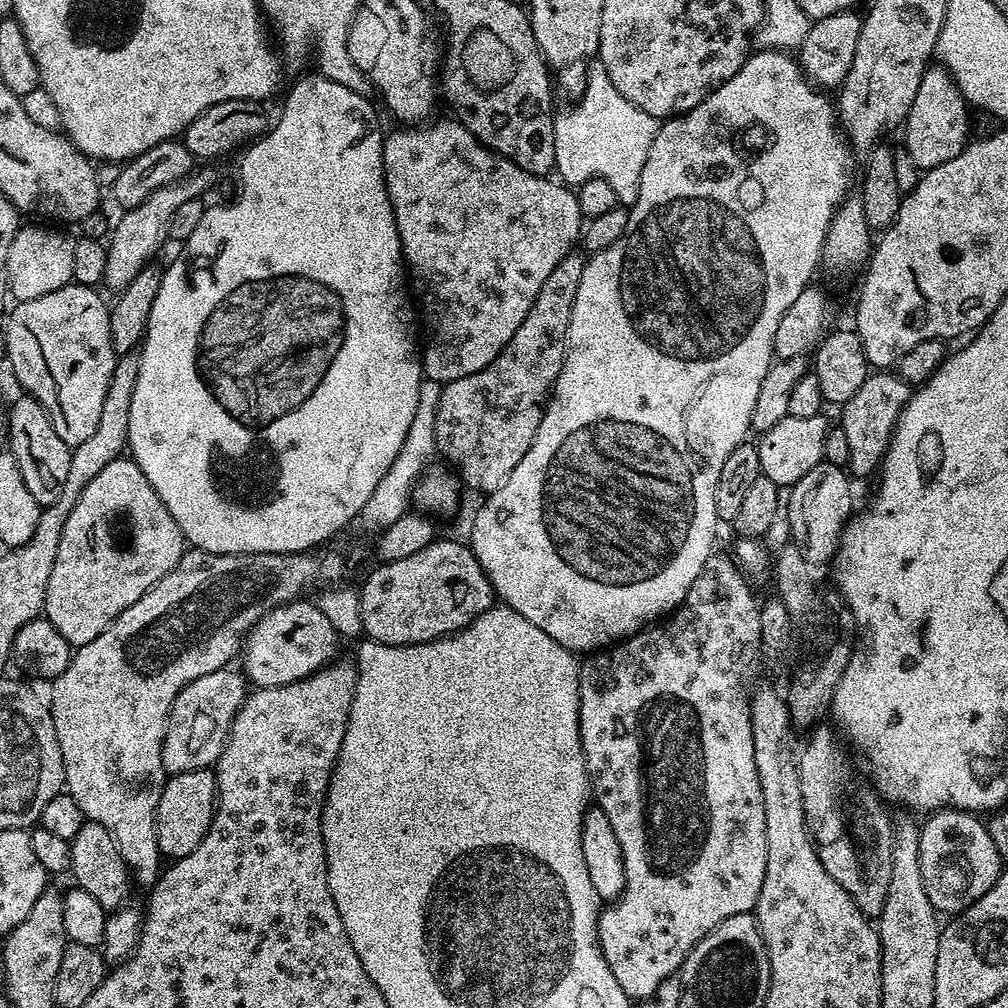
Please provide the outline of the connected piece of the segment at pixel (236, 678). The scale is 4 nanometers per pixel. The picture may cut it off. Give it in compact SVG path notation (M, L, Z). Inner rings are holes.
M235 667L219 668L202 678L194 678L174 698L168 715L168 725L162 742L162 766L165 773L185 772L199 768L212 768L219 760L228 733L232 731L232 720L244 704L246 677Z

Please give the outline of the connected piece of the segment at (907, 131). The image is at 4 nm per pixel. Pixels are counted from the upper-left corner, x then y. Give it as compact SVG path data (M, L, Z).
M930 66L924 71L918 94L914 94L914 106L910 106L908 118L902 125L903 147L914 158L916 167L927 170L950 162L969 143L968 112L970 105L956 84L956 77L943 66Z

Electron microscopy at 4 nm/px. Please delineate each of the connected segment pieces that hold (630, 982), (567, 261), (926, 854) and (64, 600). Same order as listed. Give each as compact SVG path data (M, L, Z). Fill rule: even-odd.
M713 554L706 562L706 566L702 566L702 574L698 574L698 578L694 578L694 586L686 594L686 598L681 602L679 608L671 613L667 618L661 619L659 622L643 628L641 632L636 632L628 637L627 640L619 641L603 650L597 650L587 657L588 660L579 665L580 669L580 741L582 742L582 750L584 751L584 761L586 762L586 770L588 771L588 783L590 785L591 795L594 797L595 803L602 809L606 810L606 818L610 818L610 826L614 826L614 835L618 837L618 842L622 846L622 858L626 866L626 886L623 894L617 900L611 901L601 911L600 921L596 927L596 937L600 939L600 949L606 958L606 962L610 966L610 974L614 974L614 978L618 978L618 986L622 986L622 990L633 1001L639 1002L655 997L659 993L660 988L667 981L669 976L672 976L680 969L680 963L684 961L690 954L690 950L694 948L702 938L706 938L706 934L710 934L717 926L726 918L730 918L734 914L742 914L743 912L752 912L758 902L758 894L762 890L762 882L766 878L766 810L764 809L764 798L762 794L762 786L758 778L758 770L754 764L754 730L752 729L752 706L750 703L750 689L753 687L752 679L756 676L756 663L762 657L762 645L760 642L760 604L754 593L748 589L749 581L746 579L745 573L742 571L739 564L731 555L720 556Z
M579 251L567 252L562 262L558 262L558 266L550 270L546 282L542 282L542 290L538 290L538 298L534 298L530 314L522 318L522 326L514 330L514 338L506 342L498 358L494 358L490 366L478 370L478 374L458 378L439 389L434 418L436 451L453 464L451 467L455 475L476 492L487 494L502 487L506 478L510 478L514 466L522 462L522 454L526 454L526 450L530 450L534 442L536 431L542 422L544 405L552 395L552 388L562 370L564 350L568 343L570 314L574 310L574 297L578 295L578 282L582 282L584 261L585 257Z
M946 808L931 813L925 820L919 840L923 885L936 912L954 916L964 912L994 886L1004 870L1004 861L990 838L987 825L975 813Z
M121 458L105 466L82 490L78 502L62 526L62 538L58 542L58 554L54 558L54 570L50 570L50 582L46 586L43 615L66 638L66 642L79 646L94 642L102 630L106 630L150 586L154 586L184 557L186 541L178 522L170 518L170 510L158 498L154 486L146 482L146 474L131 458Z

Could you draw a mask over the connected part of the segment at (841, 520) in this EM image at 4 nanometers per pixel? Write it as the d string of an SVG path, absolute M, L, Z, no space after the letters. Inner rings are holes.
M821 462L802 474L796 484L791 485L786 496L786 520L788 516L788 532L792 535L791 547L806 558L813 566L827 565L840 549L840 537L844 535L844 525L853 515L852 484L849 473L827 462Z

